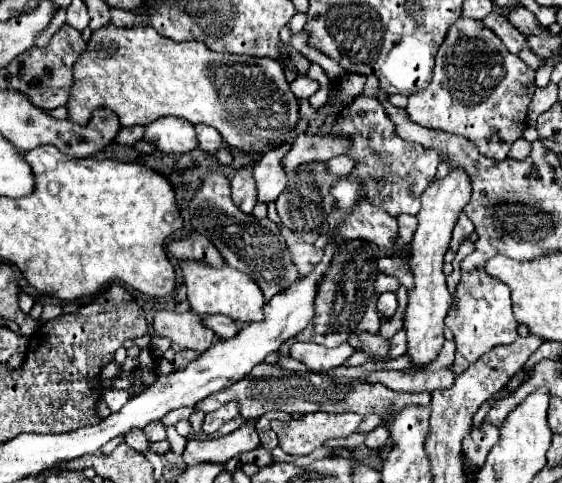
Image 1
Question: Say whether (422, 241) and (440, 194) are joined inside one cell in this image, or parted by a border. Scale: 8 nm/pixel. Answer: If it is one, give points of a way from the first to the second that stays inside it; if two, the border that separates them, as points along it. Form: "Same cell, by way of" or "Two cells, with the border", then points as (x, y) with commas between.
Same cell, by way of (426, 227)

